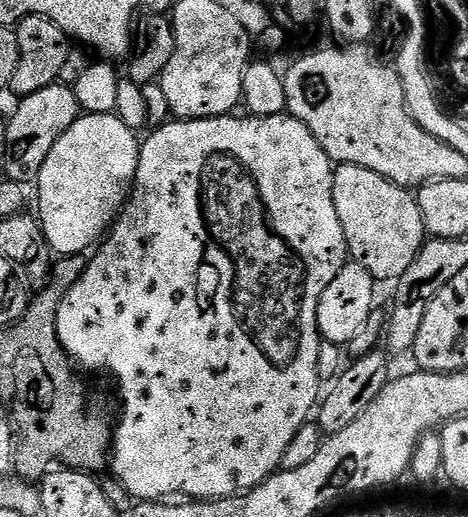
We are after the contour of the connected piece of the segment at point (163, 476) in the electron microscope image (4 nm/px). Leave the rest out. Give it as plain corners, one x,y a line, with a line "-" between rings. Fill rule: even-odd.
288,113
248,117
249,119
233,118
232,114
227,114
221,115
217,119
177,119
156,128
152,132
153,136
146,143
144,140
140,144
141,156
137,162
137,175
133,178
131,194
123,210
118,214
107,238
96,248
96,251
98,250
97,256
86,262
83,277
79,277
79,281
75,281
75,285
65,294
59,305
57,336
70,359
82,368
85,366
90,367
93,371
110,371
117,378
117,387
121,390
121,403
125,406
125,416
118,423
115,423
111,444
111,472
113,471
112,478
120,483
125,488
125,492
137,501
165,501
170,497
188,497
190,500
226,499
232,495
242,495
244,491
250,491
251,488
257,487
280,468
283,453
287,453
287,445
291,445
291,440
294,439
295,433
299,433
301,426
310,422
311,416
318,406
319,396
323,391
321,378
317,376
319,349
323,342
321,333
317,330
317,310
319,309
319,301
323,297
323,289
327,289
327,285
331,285
331,281
335,281
335,277
339,277
339,273
346,263
350,262
347,241
343,237
343,225
339,225
339,213
335,213
335,197
333,196
335,164
329,158
328,153
319,145
319,141
315,141
311,129
307,129
307,125
302,119
294,119

